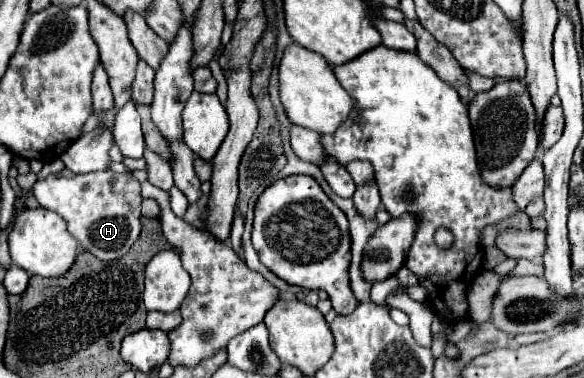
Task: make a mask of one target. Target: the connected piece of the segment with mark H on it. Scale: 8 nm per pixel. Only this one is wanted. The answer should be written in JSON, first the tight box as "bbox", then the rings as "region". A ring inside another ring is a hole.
{"bbox":[33,169,143,261],"region":[[[65,169],[57,175],[49,175],[43,181],[37,181],[33,185],[33,197],[41,203],[41,207],[61,215],[69,225],[69,233],[79,241],[79,245],[101,261],[121,259],[139,239],[143,197],[141,183],[133,177],[133,173],[115,173],[107,169],[73,175]]]}

